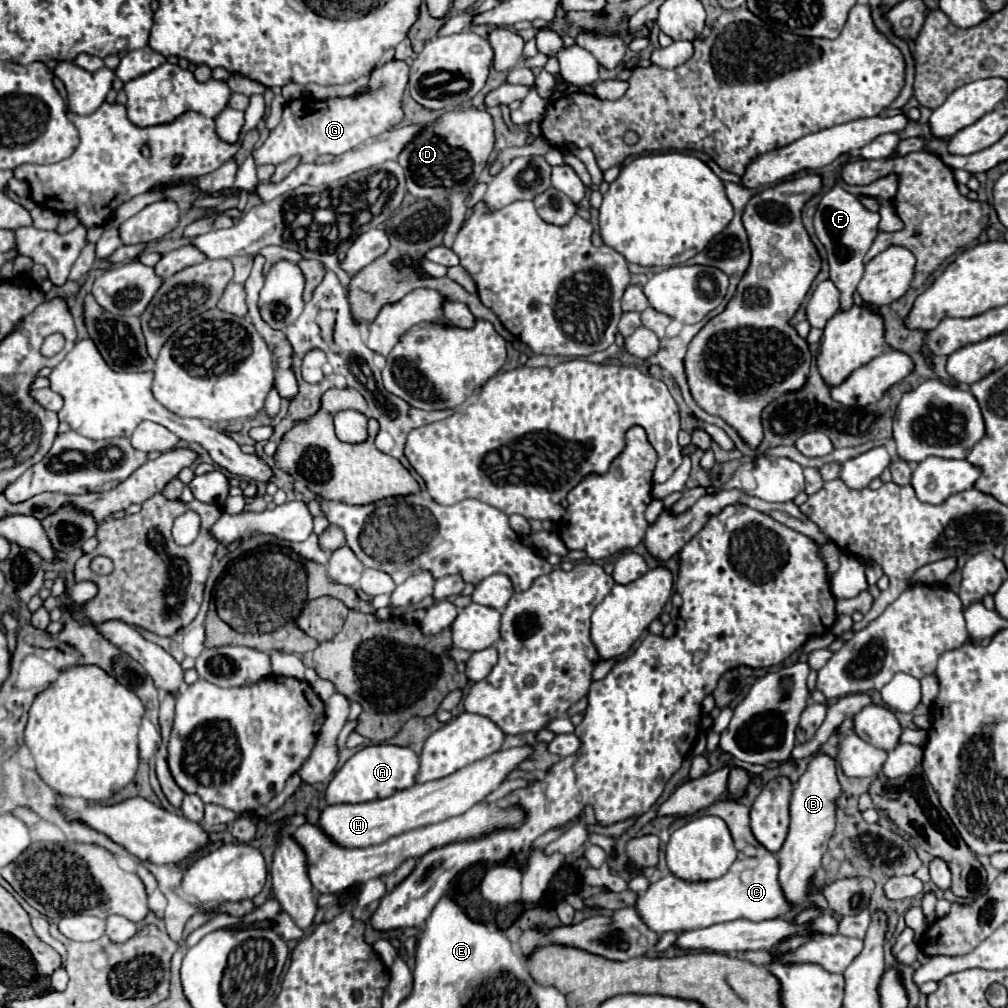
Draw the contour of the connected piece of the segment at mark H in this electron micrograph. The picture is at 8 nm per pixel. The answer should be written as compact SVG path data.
M532 746L498 750L486 758L454 772L448 778L426 782L426 784L416 784L412 788L406 788L406 790L392 794L390 798L362 802L362 804L328 806L320 814L318 826L330 838L334 838L334 842L338 842L340 846L372 846L372 844L384 842L386 838L392 838L394 834L402 834L406 830L414 830L420 826L442 822L446 818L464 814L466 810L470 810L470 806L482 802L490 792L494 792L506 780L506 776L518 764L528 760L532 756L532 752L534 752Z

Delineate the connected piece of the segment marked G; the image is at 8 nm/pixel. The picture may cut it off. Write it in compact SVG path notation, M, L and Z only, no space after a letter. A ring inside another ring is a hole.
M390 60L386 66L376 68L370 76L368 94L362 94L358 98L330 98L322 100L324 110L322 112L310 112L304 118L296 118L290 110L290 106L284 108L282 122L270 132L268 140L252 152L256 164L280 164L288 160L290 156L302 156L302 162L314 162L320 154L332 154L340 156L358 144L362 144L366 138L382 134L386 130L392 130L402 122L402 92L408 84L408 66L400 60Z

